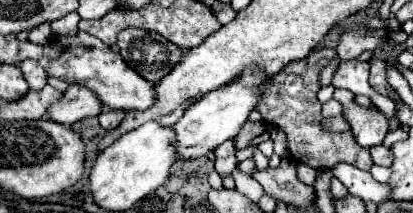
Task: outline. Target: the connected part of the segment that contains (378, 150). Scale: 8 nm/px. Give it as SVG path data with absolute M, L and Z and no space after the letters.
M379 144L379 146L373 146L371 148L371 156L373 156L373 162L375 164L379 164L379 166L389 166L393 160L391 160L391 150L389 148L385 148L383 144Z

